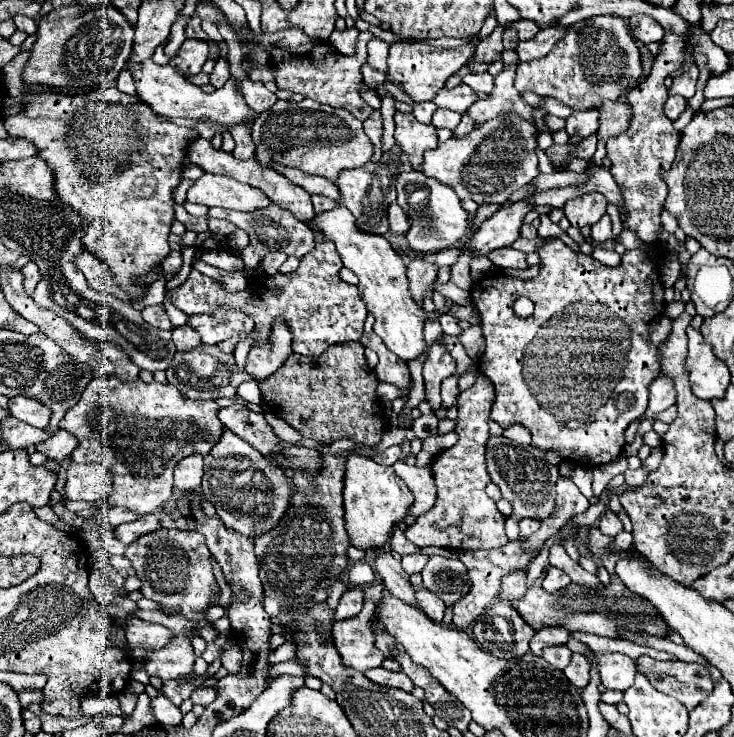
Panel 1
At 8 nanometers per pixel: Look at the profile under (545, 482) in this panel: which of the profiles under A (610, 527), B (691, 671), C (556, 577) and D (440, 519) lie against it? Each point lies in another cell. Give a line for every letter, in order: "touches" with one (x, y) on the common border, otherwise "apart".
A: apart
B: apart
C: apart
D: touches (486, 459)

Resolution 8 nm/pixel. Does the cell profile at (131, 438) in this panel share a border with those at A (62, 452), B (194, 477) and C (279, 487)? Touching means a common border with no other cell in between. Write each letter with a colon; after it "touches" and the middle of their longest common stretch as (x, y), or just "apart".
A: touches (74, 437)
B: touches (176, 464)
C: touches (216, 442)

